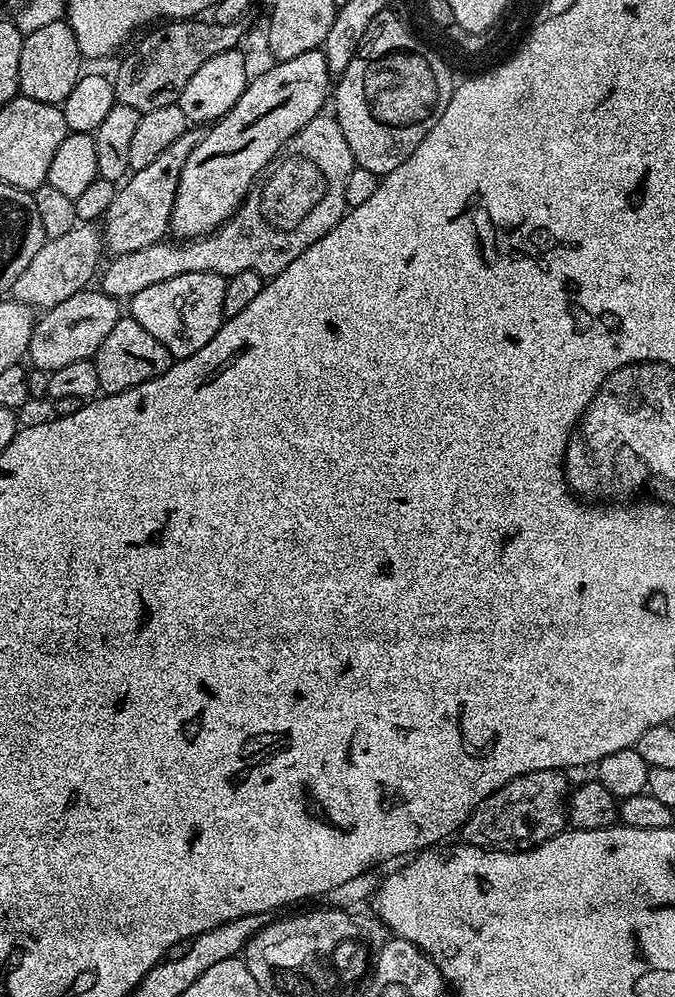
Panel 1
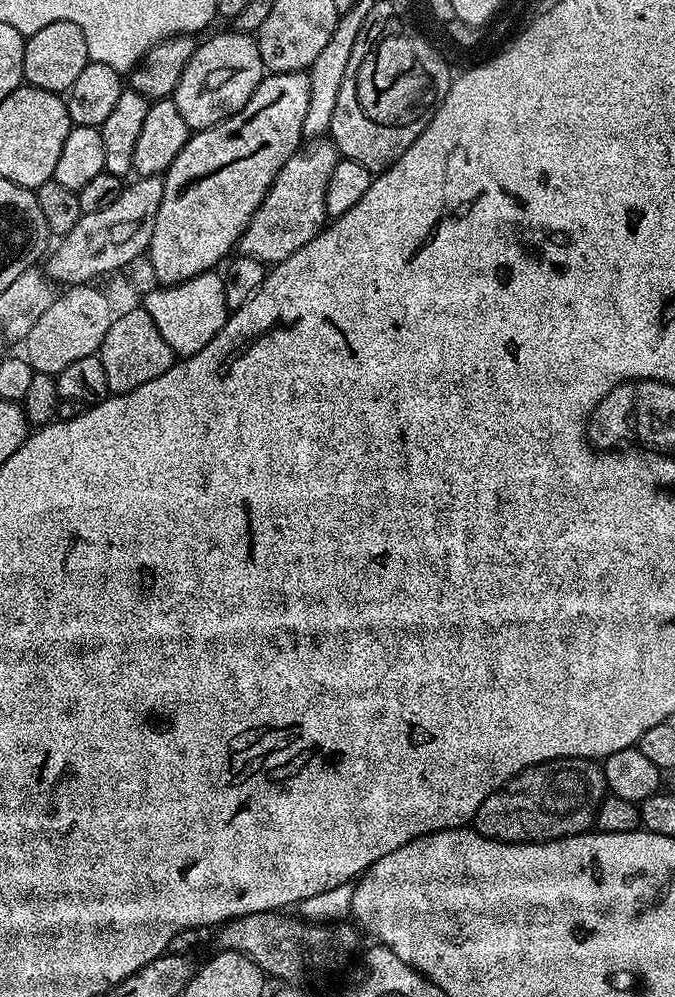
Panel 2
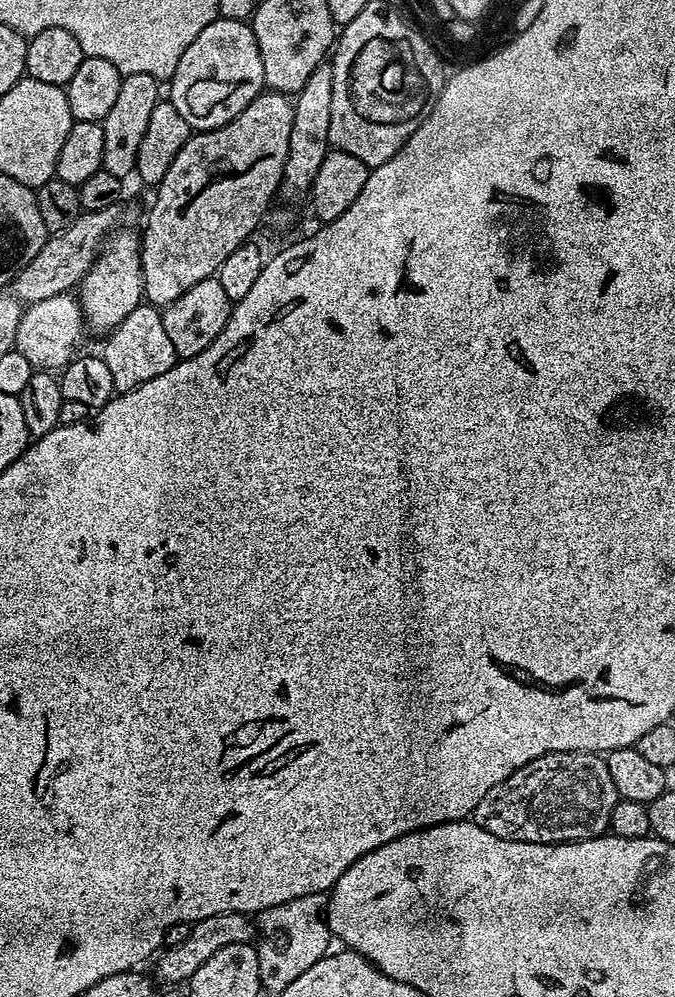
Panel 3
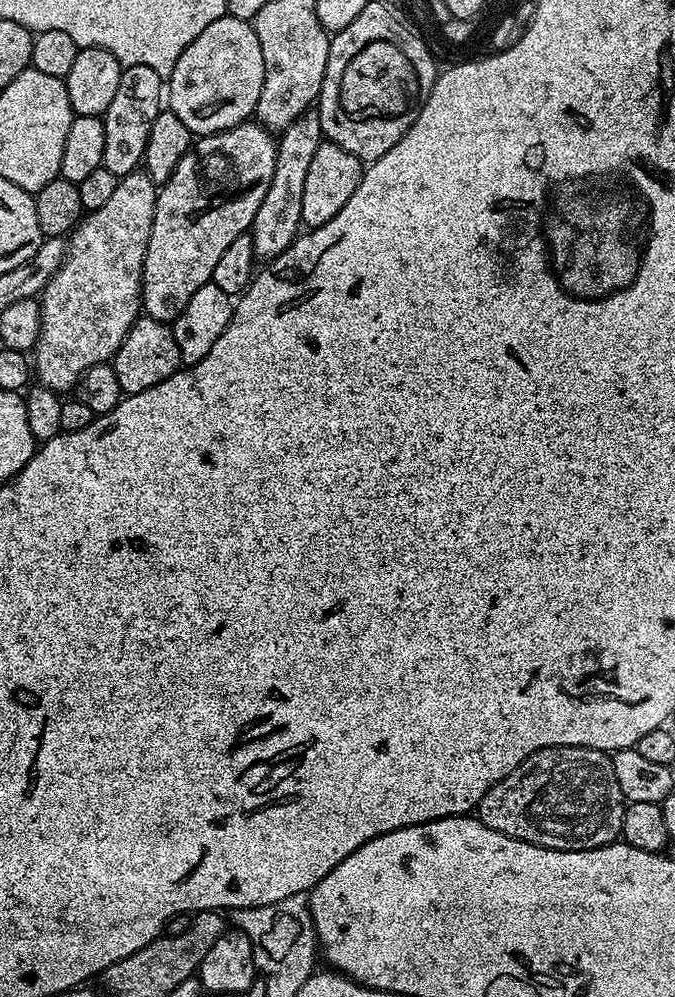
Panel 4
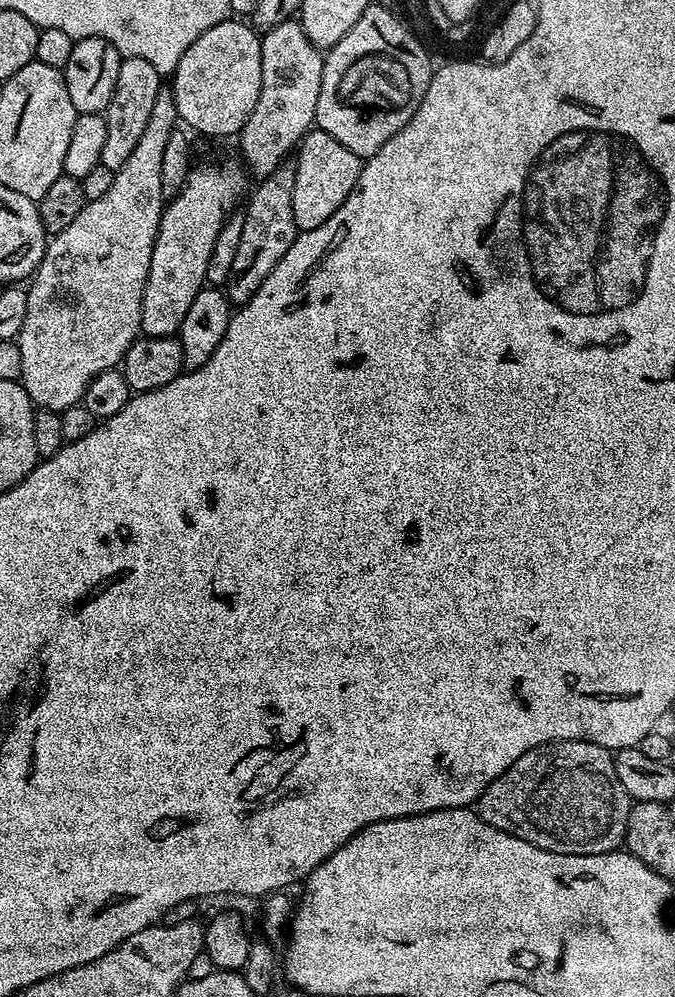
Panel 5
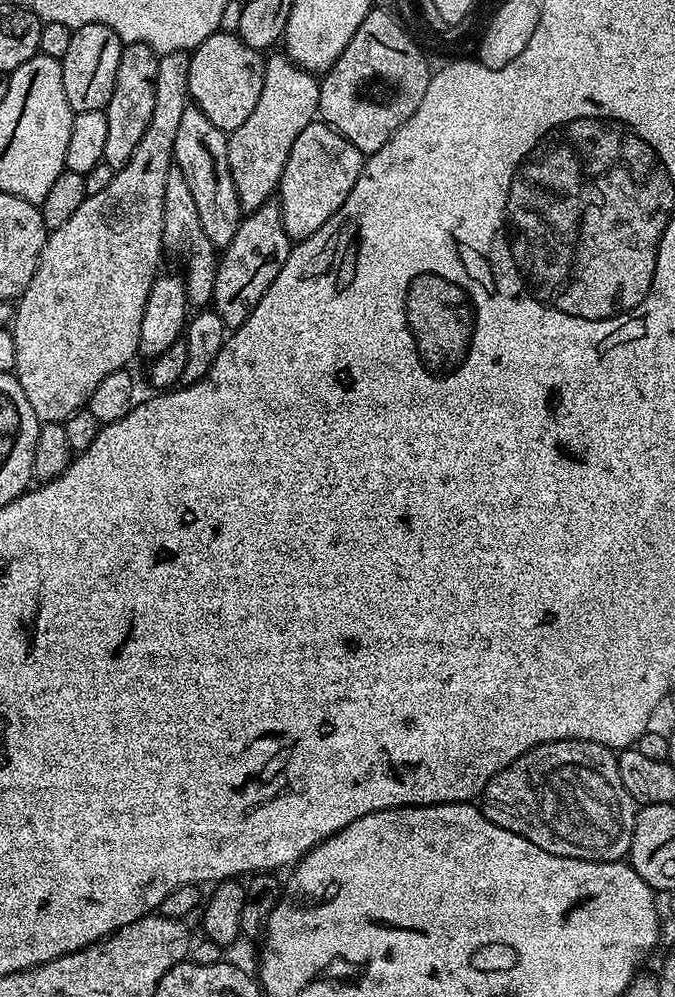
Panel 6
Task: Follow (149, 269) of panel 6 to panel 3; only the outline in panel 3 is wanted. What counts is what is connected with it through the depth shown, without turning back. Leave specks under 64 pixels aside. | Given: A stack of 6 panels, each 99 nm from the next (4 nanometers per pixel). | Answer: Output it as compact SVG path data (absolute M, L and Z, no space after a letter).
M120 226L104 241L102 251L90 266L87 274L80 279L78 299L80 309L84 312L84 323L101 334L107 334L130 314L144 300L144 279L142 278L142 262L140 246L142 236L139 231Z

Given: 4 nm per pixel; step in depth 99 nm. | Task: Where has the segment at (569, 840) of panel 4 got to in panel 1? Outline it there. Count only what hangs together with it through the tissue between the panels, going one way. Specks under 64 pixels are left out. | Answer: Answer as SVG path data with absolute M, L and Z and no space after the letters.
M538 770L522 774L486 798L470 814L462 836L475 848L491 848L493 852L515 852L531 848L565 831L568 818L566 807L570 783L563 771Z

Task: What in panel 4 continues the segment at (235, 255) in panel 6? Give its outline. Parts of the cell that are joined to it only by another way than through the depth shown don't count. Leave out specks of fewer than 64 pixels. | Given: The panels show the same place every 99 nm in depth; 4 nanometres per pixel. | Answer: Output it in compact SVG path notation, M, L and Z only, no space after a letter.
M309 110L298 114L298 118L294 118L294 122L290 126L286 126L284 132L279 133L278 143L276 145L276 161L274 162L274 178L270 178L270 190L266 190L266 198L262 198L262 206L258 206L258 214L254 214L254 222L250 229L250 235L252 237L252 245L256 251L257 257L261 261L270 262L275 256L280 256L284 251L288 249L293 242L295 242L298 233L302 228L302 189L306 187L306 170L310 170L310 162L314 159L315 152L318 151L318 146L325 143L324 131L322 130L322 122L320 121L319 111Z

